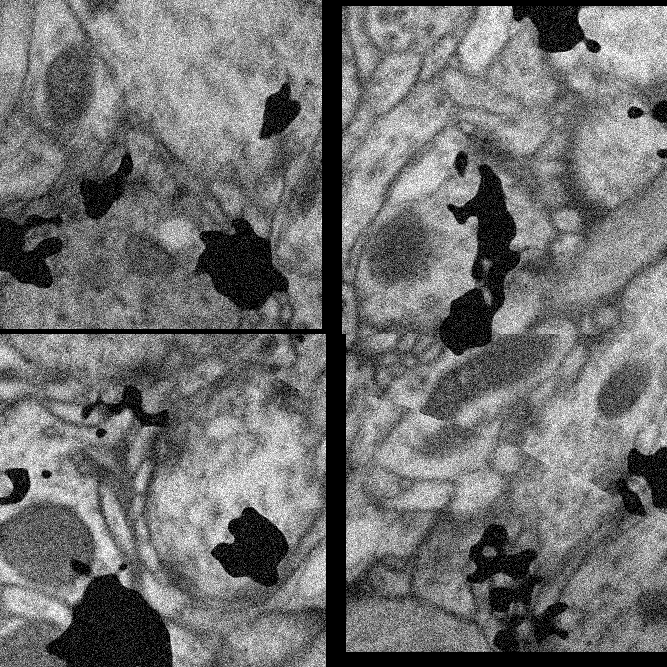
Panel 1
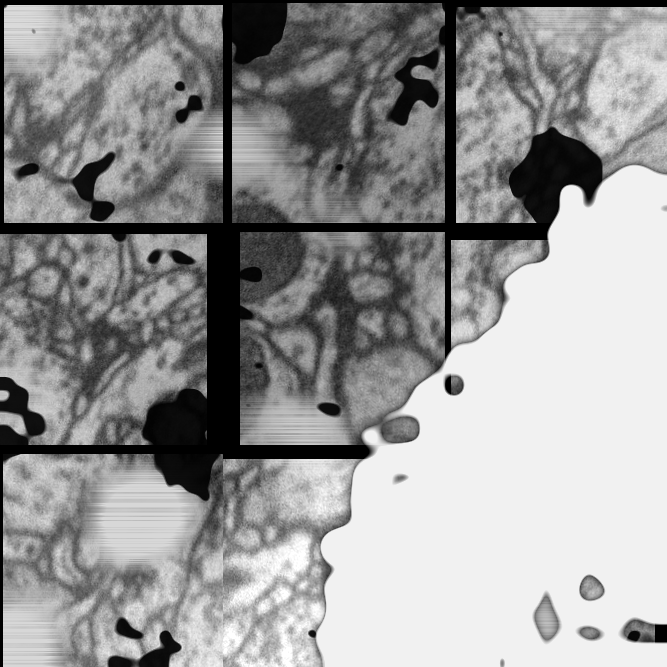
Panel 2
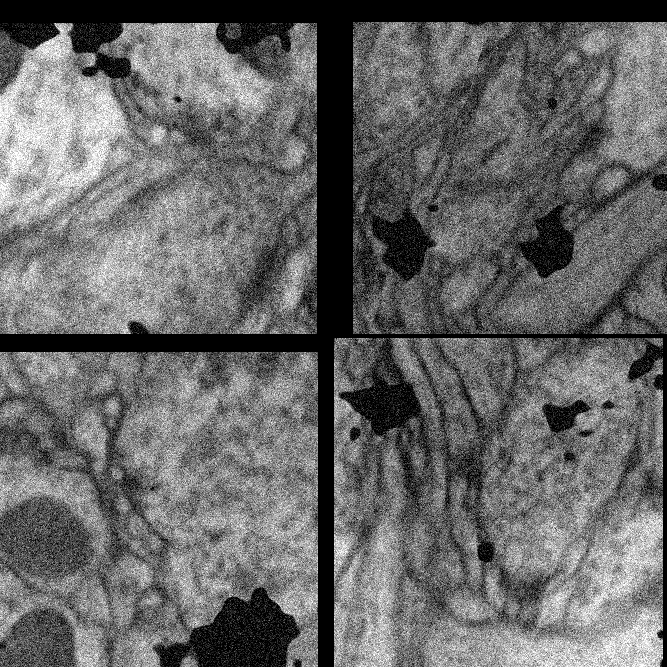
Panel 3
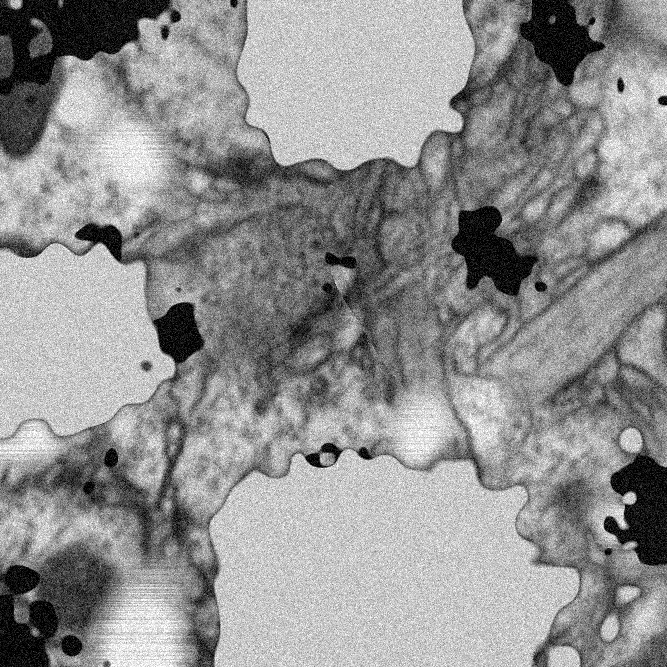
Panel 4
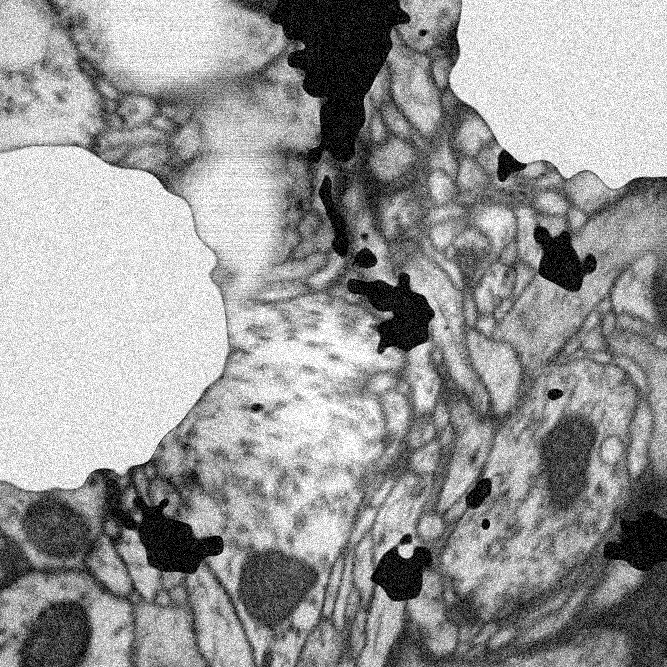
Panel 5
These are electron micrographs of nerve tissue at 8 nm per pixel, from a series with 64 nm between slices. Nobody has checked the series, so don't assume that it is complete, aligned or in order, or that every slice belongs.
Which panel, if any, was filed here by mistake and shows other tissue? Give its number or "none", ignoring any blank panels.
none

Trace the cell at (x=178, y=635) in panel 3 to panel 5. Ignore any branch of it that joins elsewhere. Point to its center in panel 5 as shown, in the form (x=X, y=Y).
(x=167, y=641)

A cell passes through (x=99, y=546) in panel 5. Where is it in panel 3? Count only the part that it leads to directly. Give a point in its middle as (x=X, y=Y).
(x=94, y=604)

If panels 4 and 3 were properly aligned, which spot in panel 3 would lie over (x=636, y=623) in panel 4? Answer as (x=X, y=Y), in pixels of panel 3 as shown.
(x=629, y=556)

